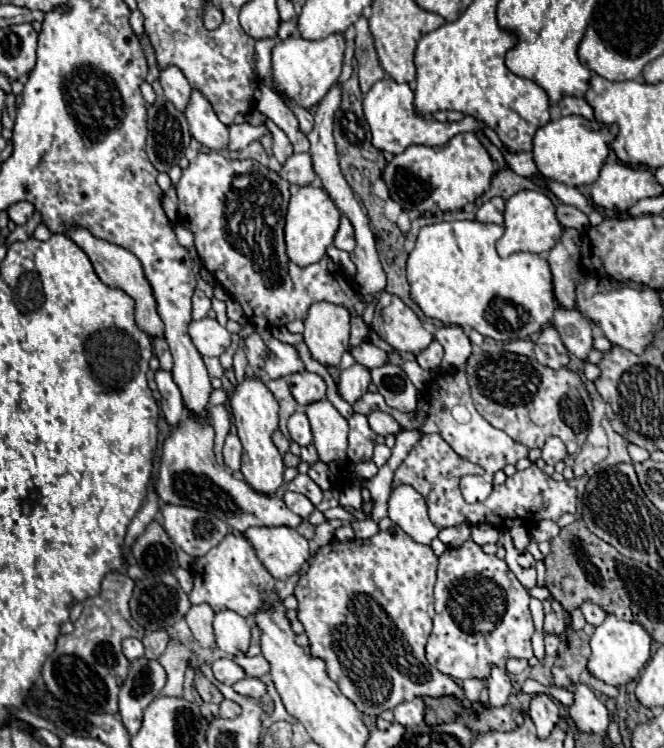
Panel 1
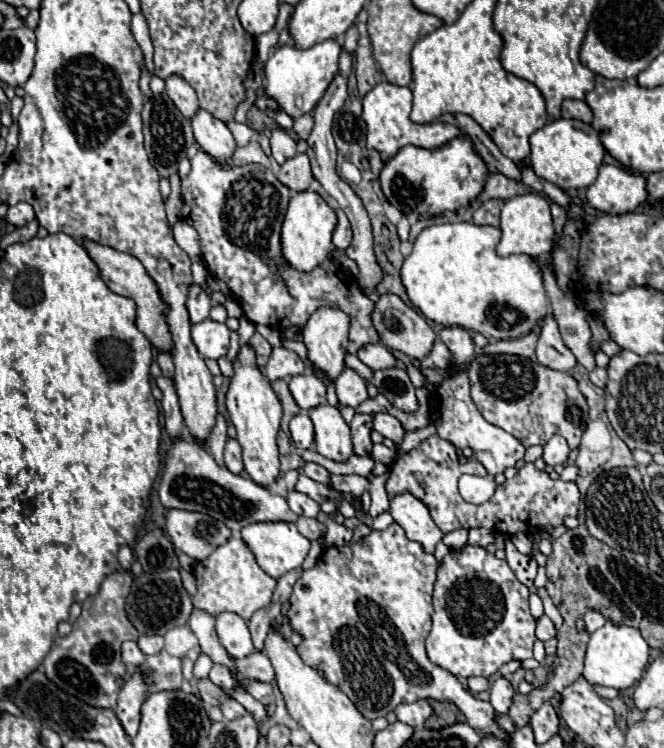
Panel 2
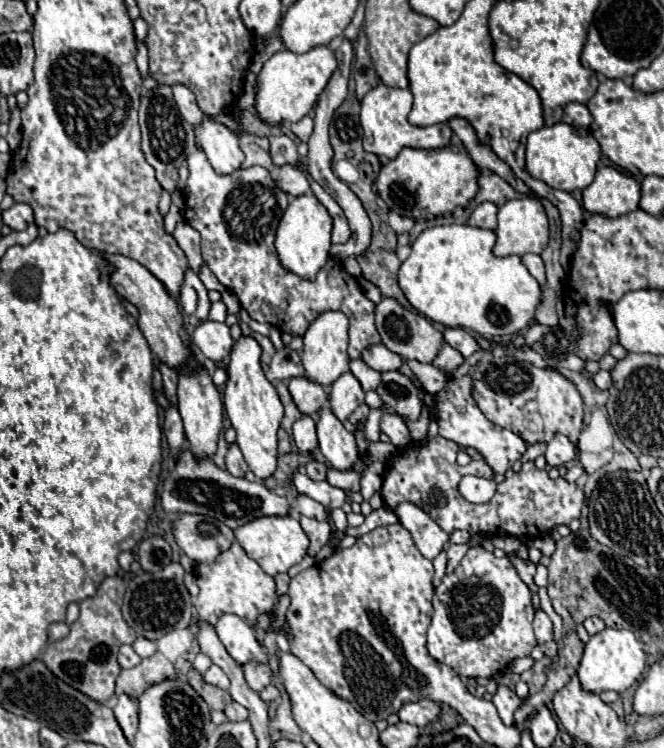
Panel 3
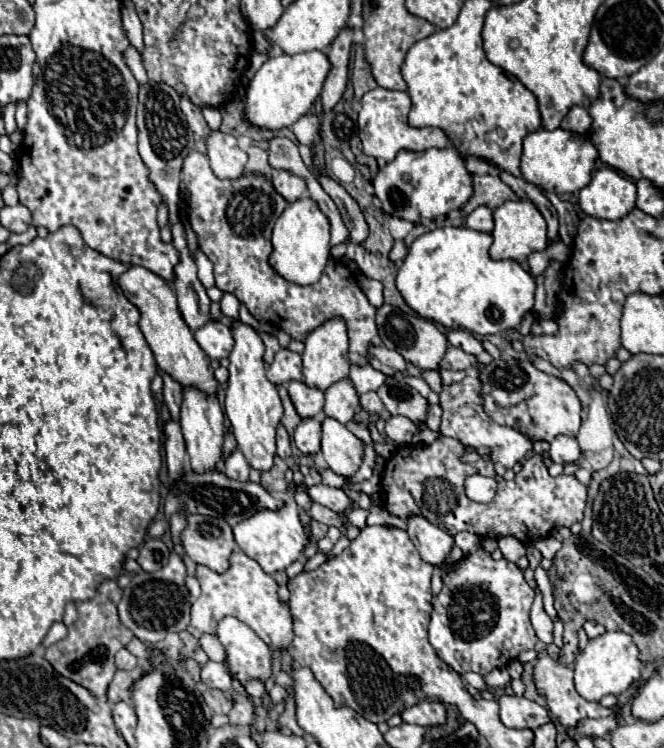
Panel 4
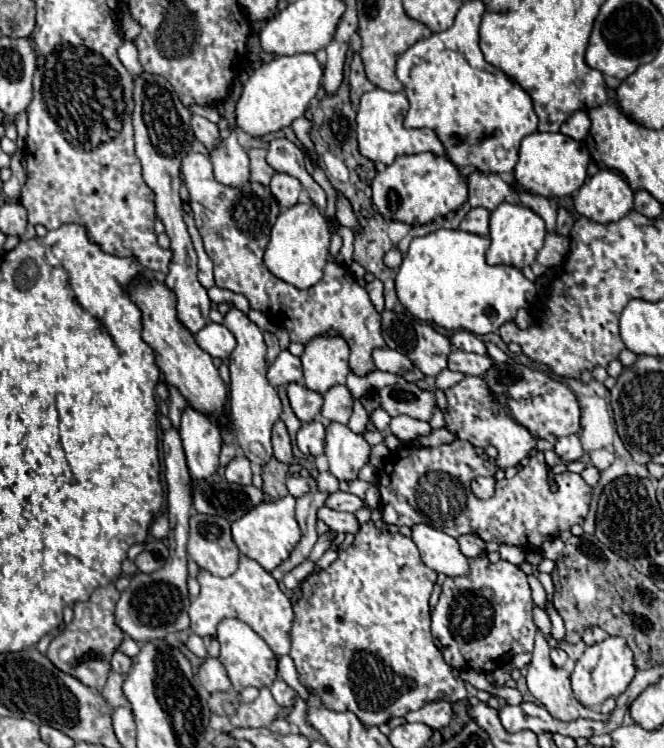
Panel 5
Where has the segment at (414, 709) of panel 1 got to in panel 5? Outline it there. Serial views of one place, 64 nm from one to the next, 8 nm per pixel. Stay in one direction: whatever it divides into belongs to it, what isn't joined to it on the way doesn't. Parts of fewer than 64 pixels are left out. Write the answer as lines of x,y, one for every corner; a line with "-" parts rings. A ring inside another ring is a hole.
440,700
440,702
428,702
426,706
422,706
420,710
414,710
414,712
408,712
404,716
408,722
422,722
430,728
444,728
450,724
452,720
452,704
446,702
446,700

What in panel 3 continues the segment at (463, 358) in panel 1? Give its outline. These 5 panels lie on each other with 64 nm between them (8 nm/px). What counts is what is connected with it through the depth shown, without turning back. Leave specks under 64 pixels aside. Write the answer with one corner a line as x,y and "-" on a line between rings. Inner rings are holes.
446,328
446,330
444,330
444,340
446,340
452,348
460,350
466,358
470,358
474,352
480,350
478,342
476,342
476,340
472,338
472,334
466,332
464,328

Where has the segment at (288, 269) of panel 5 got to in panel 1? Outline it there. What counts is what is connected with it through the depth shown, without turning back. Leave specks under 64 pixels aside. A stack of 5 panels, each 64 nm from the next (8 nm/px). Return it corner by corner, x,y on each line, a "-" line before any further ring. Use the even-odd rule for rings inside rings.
314,186
296,188
290,198
290,206
286,212
286,226
284,226
288,258
300,268
318,262
326,254
326,248
332,244
338,224
340,224
340,210
322,188

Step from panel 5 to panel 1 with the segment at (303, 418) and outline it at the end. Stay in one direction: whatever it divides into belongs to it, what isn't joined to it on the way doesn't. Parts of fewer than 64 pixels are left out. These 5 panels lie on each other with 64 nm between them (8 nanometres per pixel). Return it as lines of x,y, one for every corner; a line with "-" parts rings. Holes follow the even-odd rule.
308,370
292,374
290,376
290,390
298,404
308,406
312,402
326,398
326,384
318,374
312,374

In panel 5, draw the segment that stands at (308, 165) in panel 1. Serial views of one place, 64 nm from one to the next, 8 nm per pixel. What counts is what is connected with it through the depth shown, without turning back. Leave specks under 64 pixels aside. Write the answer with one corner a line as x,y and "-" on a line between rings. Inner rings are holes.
278,172
272,176
270,192
272,192
272,196
276,196
276,200
282,208
290,208
292,204
298,202
298,196
302,192
302,184
296,178

